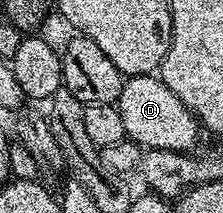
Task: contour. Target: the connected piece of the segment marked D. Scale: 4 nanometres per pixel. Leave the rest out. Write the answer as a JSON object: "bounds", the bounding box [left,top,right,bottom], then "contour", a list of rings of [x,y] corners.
{"bounds":[116,75,200,152],"contour":[[[157,75],[123,79],[116,107],[120,110],[127,137],[143,149],[190,152],[199,147],[200,125],[197,118],[186,109],[184,102],[180,102],[180,98],[176,98],[176,94],[172,94],[172,90],[168,90],[168,86],[164,86]]]}

